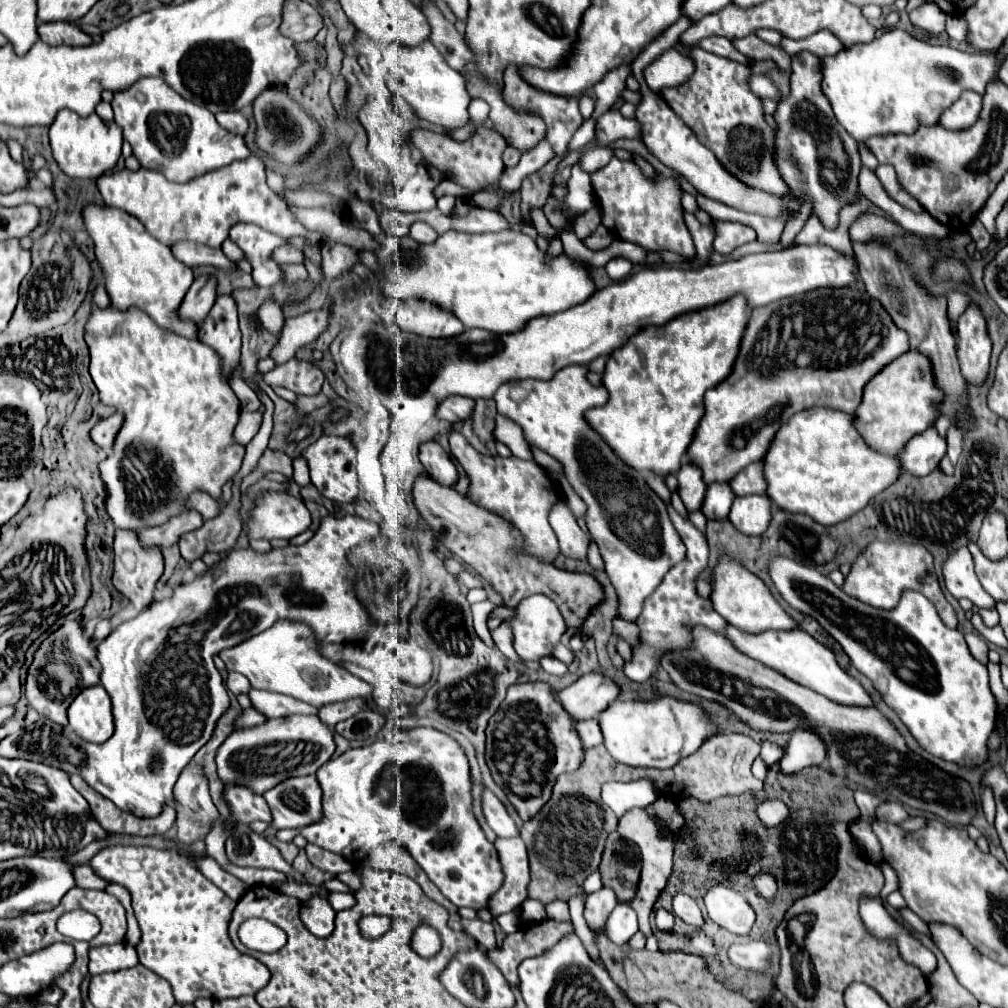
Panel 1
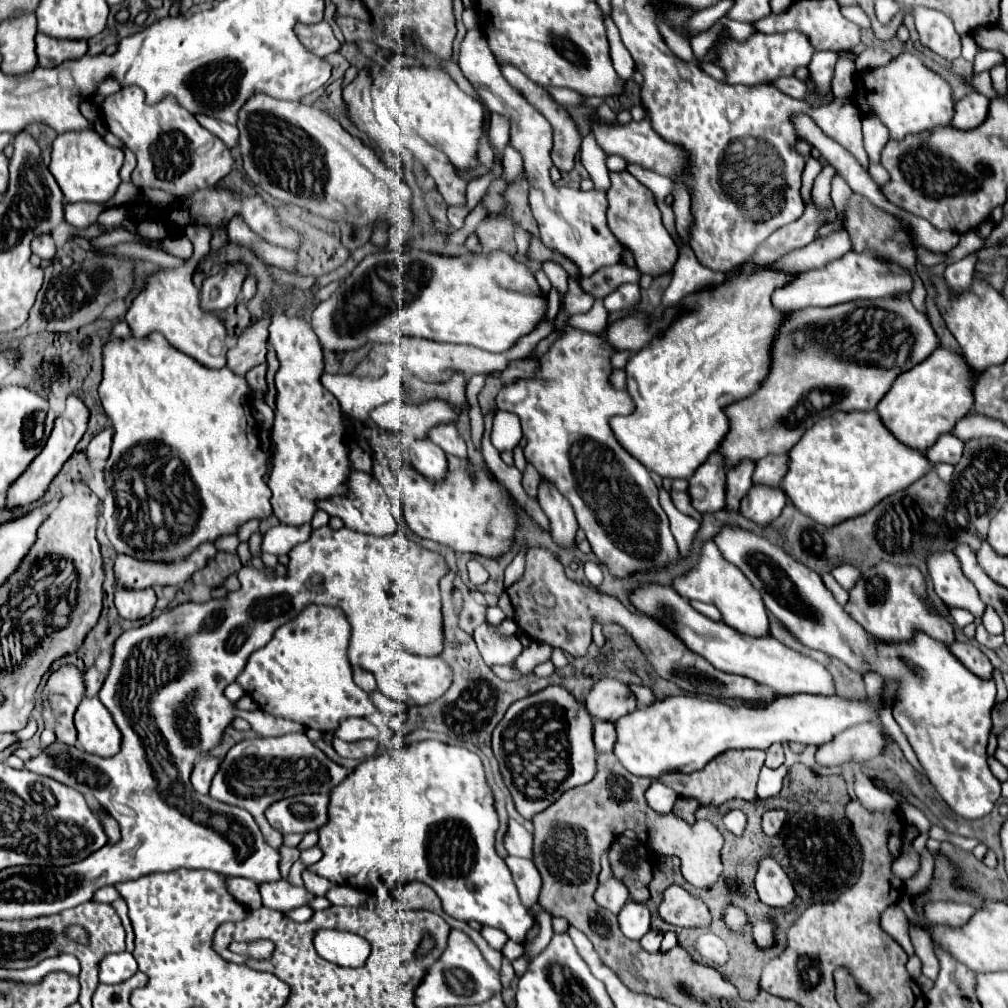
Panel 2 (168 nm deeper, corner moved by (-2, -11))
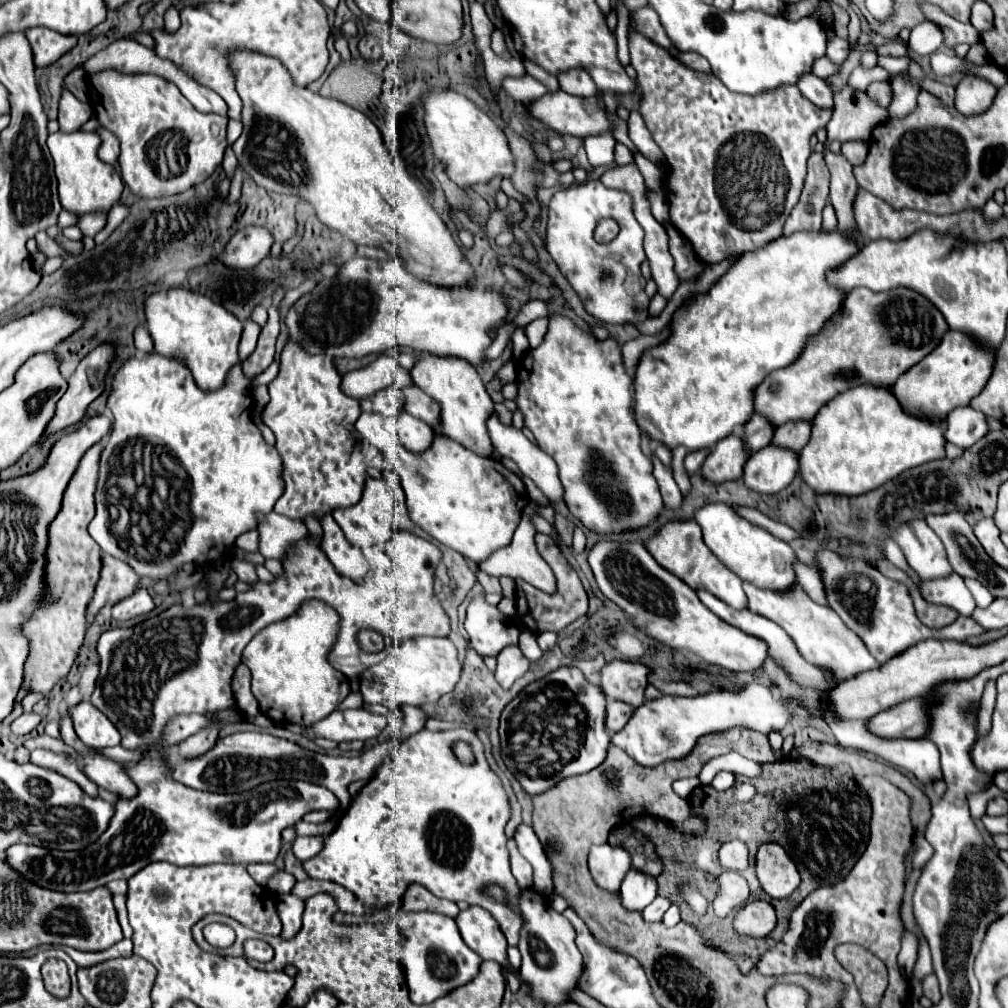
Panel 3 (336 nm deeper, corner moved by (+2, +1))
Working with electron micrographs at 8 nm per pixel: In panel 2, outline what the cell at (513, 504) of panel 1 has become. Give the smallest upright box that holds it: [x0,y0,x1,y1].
[428,425,466,459]

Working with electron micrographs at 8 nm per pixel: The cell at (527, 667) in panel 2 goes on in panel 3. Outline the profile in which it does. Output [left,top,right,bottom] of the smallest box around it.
[496,647,530,689]

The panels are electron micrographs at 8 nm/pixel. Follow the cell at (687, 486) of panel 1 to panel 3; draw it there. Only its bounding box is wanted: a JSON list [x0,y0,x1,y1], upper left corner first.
[702,429,750,481]

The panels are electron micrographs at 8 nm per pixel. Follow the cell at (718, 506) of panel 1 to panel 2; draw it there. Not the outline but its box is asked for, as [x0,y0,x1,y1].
[724,461,756,511]

